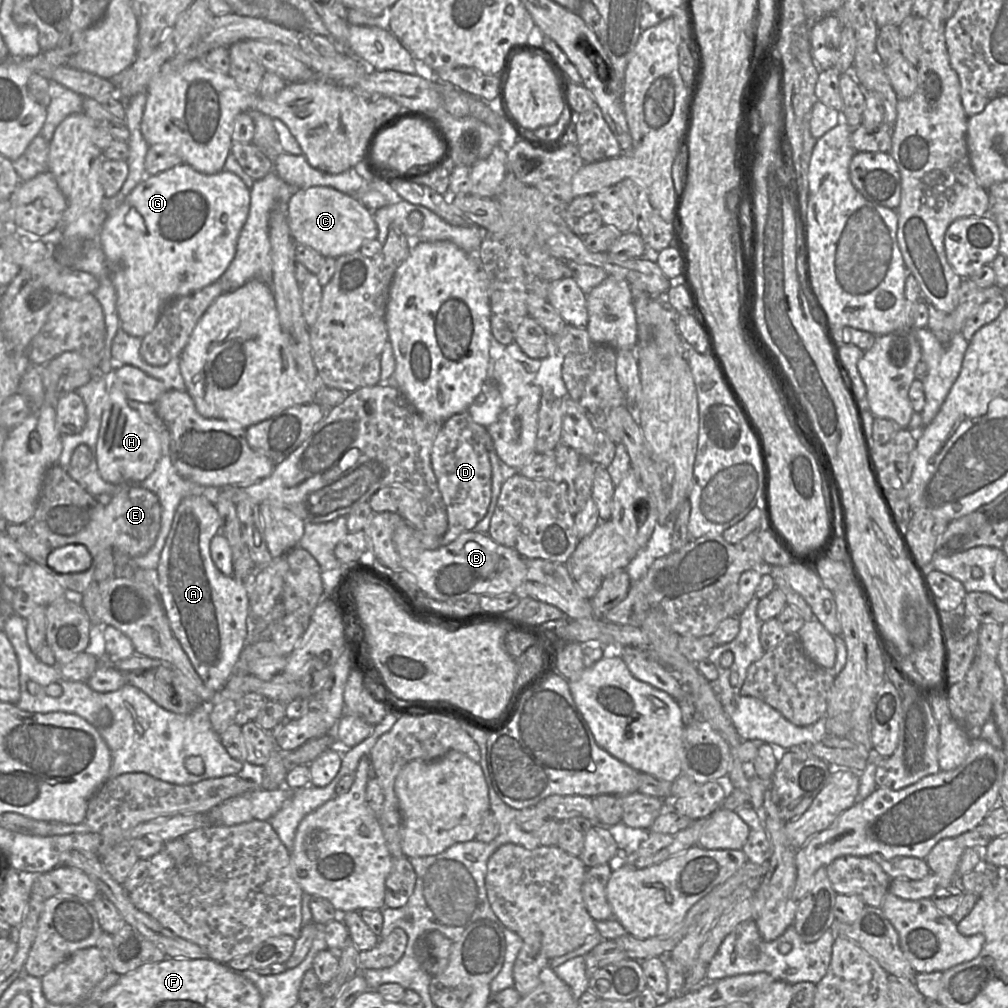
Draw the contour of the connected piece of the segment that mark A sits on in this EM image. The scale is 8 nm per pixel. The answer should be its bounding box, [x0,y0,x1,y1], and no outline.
[156,495,251,692]

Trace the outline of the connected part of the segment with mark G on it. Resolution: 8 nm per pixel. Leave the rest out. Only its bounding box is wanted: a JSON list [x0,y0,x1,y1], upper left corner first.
[98,163,250,339]

